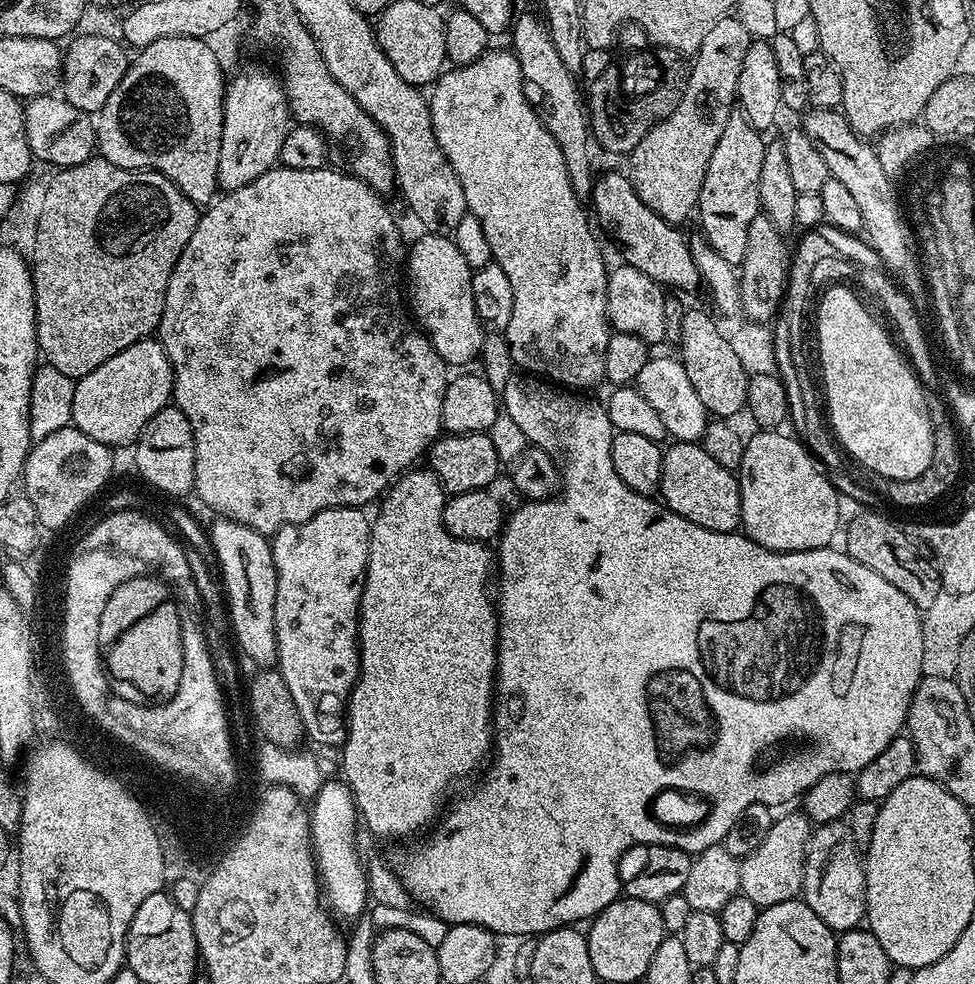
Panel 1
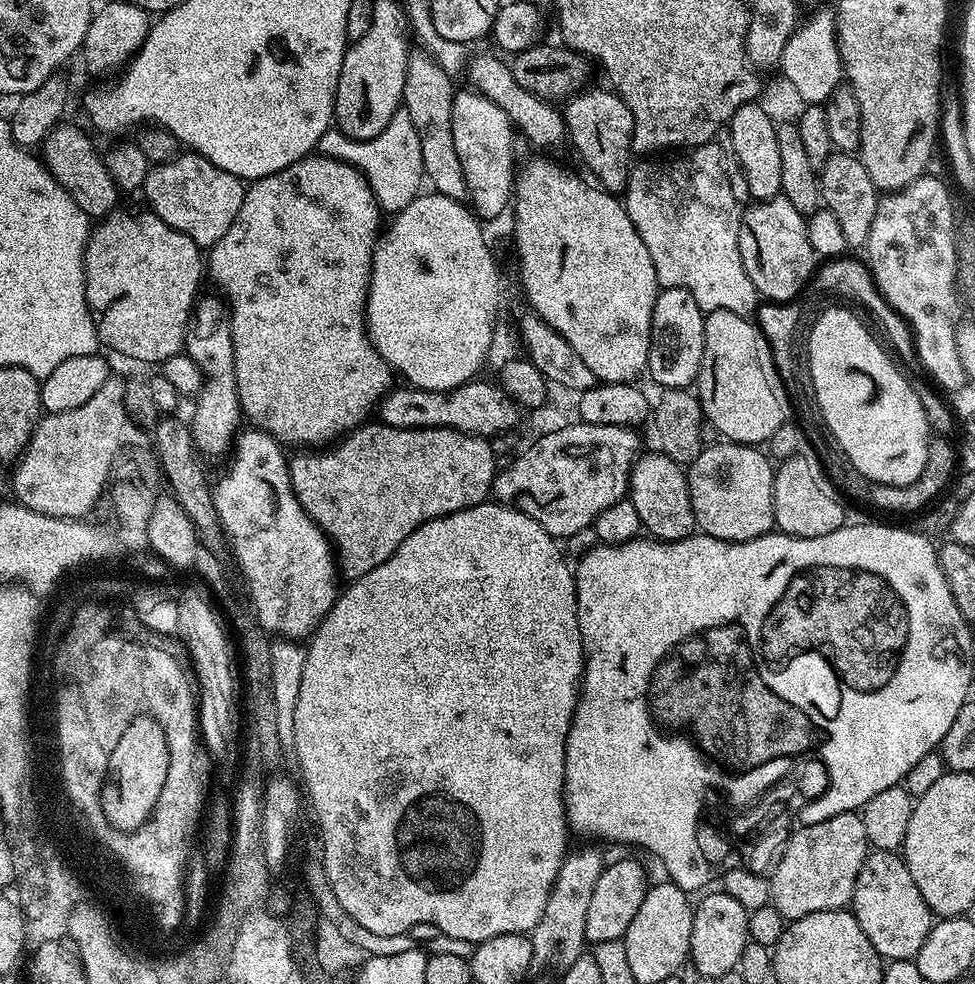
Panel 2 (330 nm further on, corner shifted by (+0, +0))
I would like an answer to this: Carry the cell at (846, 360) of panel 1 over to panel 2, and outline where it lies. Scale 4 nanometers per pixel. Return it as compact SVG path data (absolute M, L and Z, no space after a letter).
M828 306L817 315L812 322L812 333L808 336L808 365L810 374L814 378L814 390L817 392L817 404L821 408L822 418L826 426L837 439L837 445L844 452L847 463L852 463L862 475L872 484L909 484L922 474L922 466L926 466L926 454L930 443L930 425L926 418L926 410L922 410L922 402L918 398L913 381L908 381L902 373L896 369L897 361L885 352L884 347L877 342L866 330L866 326L852 312L845 308Z

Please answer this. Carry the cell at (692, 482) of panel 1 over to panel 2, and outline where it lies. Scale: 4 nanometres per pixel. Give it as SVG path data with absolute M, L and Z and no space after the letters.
M731 442L709 444L687 465L686 475L696 527L703 535L719 540L753 540L773 531L776 473L773 461L759 447Z

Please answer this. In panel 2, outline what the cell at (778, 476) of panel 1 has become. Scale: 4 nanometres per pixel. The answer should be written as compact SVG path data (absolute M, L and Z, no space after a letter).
M802 450L789 460L779 461L774 478L775 527L787 536L818 538L844 527L844 500L840 492L828 481L829 474L819 457L811 451Z

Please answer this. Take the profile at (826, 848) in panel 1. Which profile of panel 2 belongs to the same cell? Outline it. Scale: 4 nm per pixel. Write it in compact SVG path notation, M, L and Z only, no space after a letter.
M869 851L862 870L858 870L850 911L866 938L870 938L870 946L885 961L915 960L934 923L922 890L918 890L903 855L896 852Z

